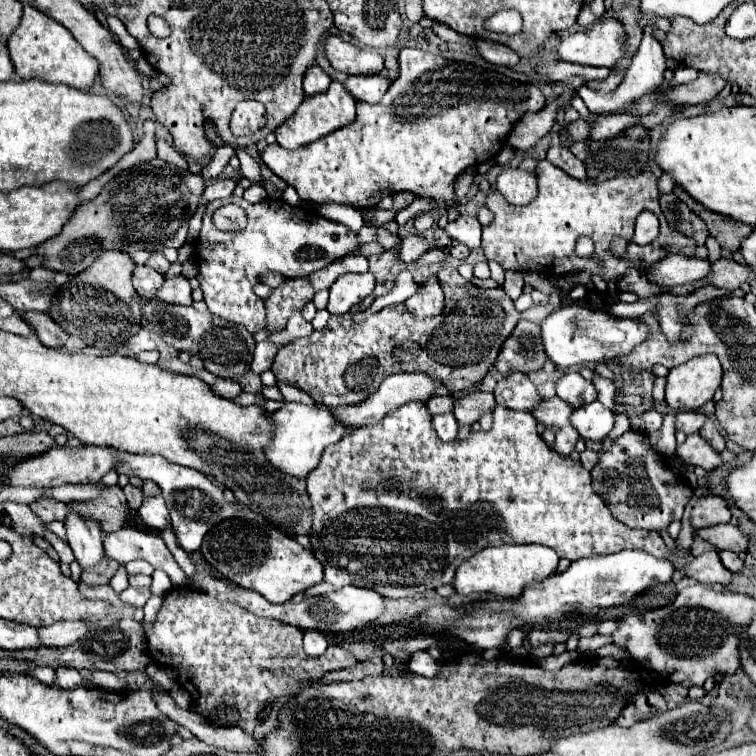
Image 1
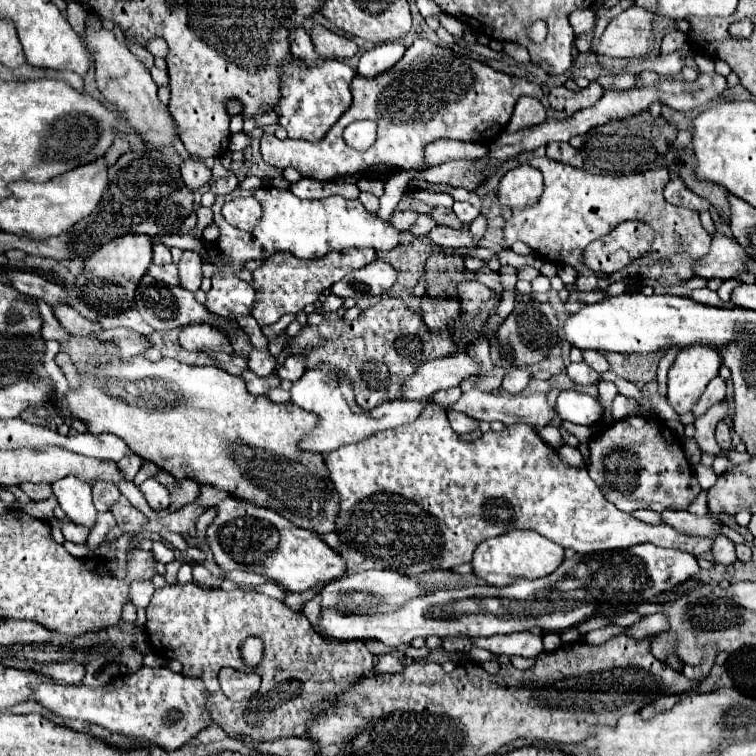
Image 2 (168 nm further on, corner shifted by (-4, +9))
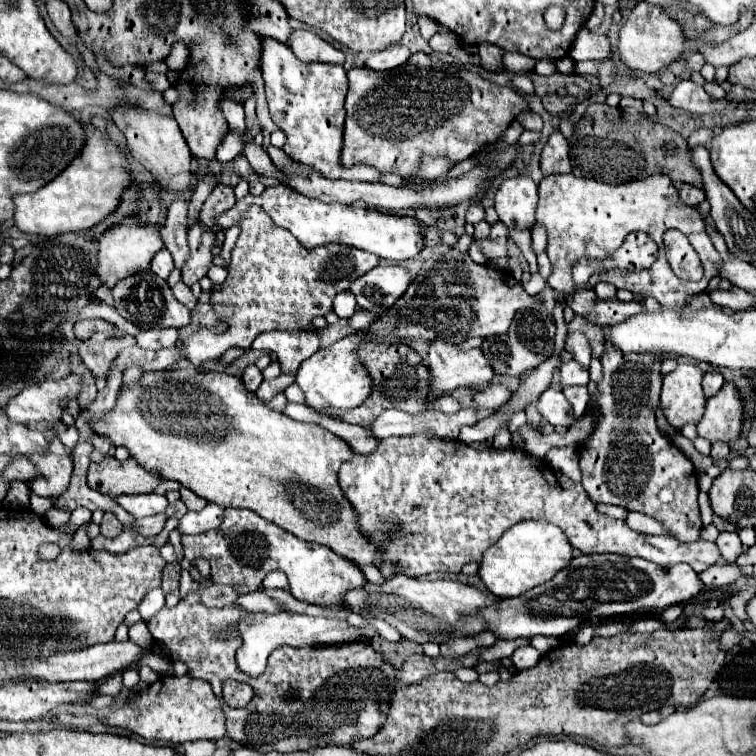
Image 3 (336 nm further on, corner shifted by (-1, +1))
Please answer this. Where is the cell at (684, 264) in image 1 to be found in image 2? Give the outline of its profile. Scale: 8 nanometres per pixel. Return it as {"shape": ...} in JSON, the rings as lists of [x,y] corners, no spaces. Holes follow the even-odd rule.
{"shape":[[[716,231],[712,238],[710,255],[706,255],[706,257],[702,257],[702,261],[698,261],[698,267],[696,267],[698,277],[738,279],[742,273],[748,271],[746,263],[750,257],[740,247],[740,243],[736,243],[736,239],[730,239],[730,237],[722,235],[720,231]]]}

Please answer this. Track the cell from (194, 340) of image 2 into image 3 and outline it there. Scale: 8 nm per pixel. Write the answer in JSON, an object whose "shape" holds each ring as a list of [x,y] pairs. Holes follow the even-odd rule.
{"shape":[[[255,205],[247,207],[247,211],[243,213],[243,219],[239,219],[237,225],[241,233],[235,243],[233,259],[227,269],[229,271],[227,281],[219,293],[211,293],[211,303],[217,307],[217,315],[229,323],[229,329],[224,333],[218,333],[213,329],[201,328],[187,340],[181,341],[179,345],[181,355],[187,361],[191,361],[195,367],[199,367],[205,361],[219,359],[231,347],[249,349],[253,339],[265,331],[275,331],[275,329],[297,331],[307,327],[311,317],[325,315],[331,311],[331,305],[337,293],[345,291],[351,285],[351,281],[355,281],[357,277],[365,275],[367,271],[379,265],[377,255],[355,249],[355,247],[347,247],[347,245],[323,245],[313,251],[307,251],[303,245],[299,245],[299,241],[289,231],[277,227],[271,221],[271,217],[261,207],[255,207]]]}

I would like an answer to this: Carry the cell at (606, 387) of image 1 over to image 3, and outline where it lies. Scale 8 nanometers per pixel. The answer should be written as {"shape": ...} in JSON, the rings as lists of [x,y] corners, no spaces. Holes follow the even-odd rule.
{"shape":[[[569,333],[565,349],[573,355],[573,359],[579,365],[583,365],[583,367],[589,369],[589,365],[591,365],[591,349],[589,349],[587,337],[583,333]]]}

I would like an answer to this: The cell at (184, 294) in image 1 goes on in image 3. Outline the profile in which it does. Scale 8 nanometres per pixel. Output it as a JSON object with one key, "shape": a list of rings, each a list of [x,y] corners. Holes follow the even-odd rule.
{"shape":[[[199,223],[189,229],[189,259],[183,265],[181,281],[191,287],[207,275],[211,265],[211,249],[215,245],[215,233],[205,231]]]}

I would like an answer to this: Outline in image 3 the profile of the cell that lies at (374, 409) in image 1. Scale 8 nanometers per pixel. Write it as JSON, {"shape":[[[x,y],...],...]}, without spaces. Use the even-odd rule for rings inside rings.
{"shape":[[[435,339],[435,341],[431,341],[431,347],[429,347],[429,375],[431,375],[431,385],[429,385],[427,399],[435,401],[437,397],[451,393],[453,389],[459,389],[459,387],[469,387],[469,389],[481,391],[485,385],[491,383],[495,371],[491,367],[491,363],[485,359],[485,355],[481,353],[481,349],[461,351],[457,345],[453,345],[445,339]]]}

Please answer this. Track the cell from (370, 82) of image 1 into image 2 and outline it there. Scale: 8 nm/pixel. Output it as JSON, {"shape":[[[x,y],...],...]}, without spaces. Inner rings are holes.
{"shape":[[[388,41],[382,45],[376,45],[374,49],[368,49],[358,63],[358,73],[364,77],[380,75],[382,71],[390,69],[394,63],[398,63],[404,55],[406,47],[400,41]]]}

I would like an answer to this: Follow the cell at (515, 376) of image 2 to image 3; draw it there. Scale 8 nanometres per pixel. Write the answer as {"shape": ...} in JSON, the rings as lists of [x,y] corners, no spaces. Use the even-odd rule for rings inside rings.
{"shape":[[[499,383],[499,385],[487,385],[485,389],[481,389],[475,395],[475,401],[479,405],[479,409],[499,409],[501,405],[505,405],[511,399],[511,391],[507,389],[507,385]]]}

